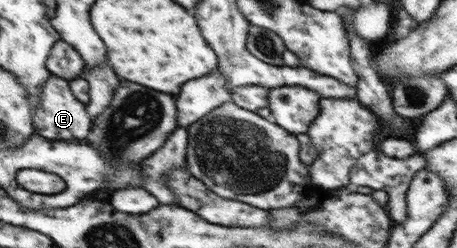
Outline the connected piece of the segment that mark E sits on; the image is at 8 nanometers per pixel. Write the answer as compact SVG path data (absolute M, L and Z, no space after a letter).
M52 75L44 83L40 97L39 108L34 109L35 134L42 135L55 141L84 140L86 141L92 128L91 117L86 112L84 103L81 103L70 90L66 79Z

